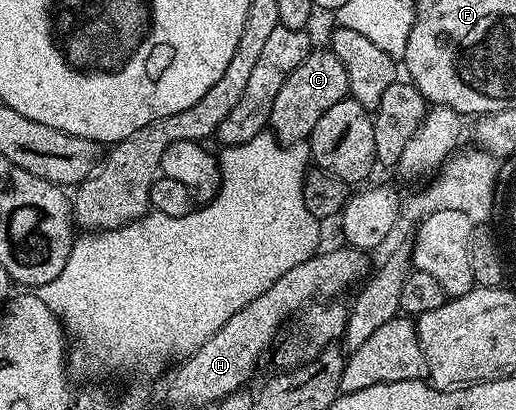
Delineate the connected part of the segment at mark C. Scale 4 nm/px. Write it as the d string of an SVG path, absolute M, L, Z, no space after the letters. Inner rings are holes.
M329 49L311 50L310 55L304 57L292 73L288 73L288 81L280 85L280 93L276 93L276 101L272 101L269 130L279 143L289 145L309 140L316 121L320 121L320 117L332 109L336 101L347 98L349 93L348 75L344 73L340 57Z

